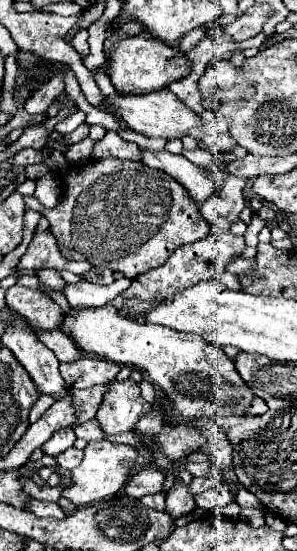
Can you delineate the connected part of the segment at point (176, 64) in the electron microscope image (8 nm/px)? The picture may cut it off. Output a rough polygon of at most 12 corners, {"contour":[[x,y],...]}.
{"contour":[[145,35],[109,55],[119,93],[157,93],[191,73],[183,51]]}

